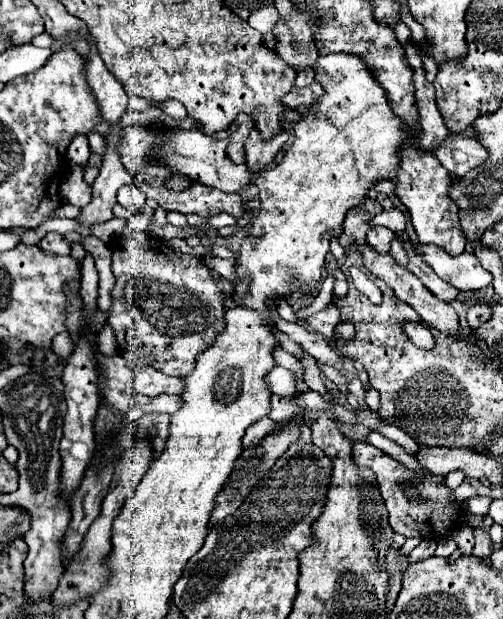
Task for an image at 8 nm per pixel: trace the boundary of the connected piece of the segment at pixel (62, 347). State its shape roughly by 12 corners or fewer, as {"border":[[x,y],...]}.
{"border":[[66,332],[54,336],[52,352],[66,360],[72,352]]}

